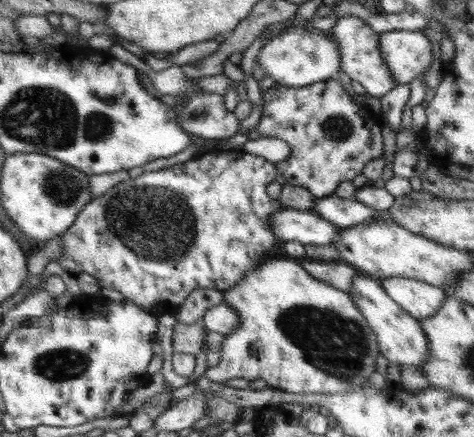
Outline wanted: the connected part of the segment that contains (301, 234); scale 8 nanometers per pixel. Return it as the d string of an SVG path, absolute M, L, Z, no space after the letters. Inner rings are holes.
M284 207L277 210L268 220L278 241L285 244L297 241L301 244L326 244L335 247L341 227L324 220L310 211Z

